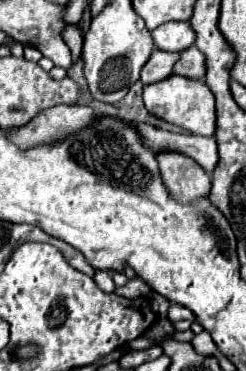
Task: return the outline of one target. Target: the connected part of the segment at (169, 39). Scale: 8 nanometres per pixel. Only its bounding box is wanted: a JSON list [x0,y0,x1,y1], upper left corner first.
[151,21,195,51]

